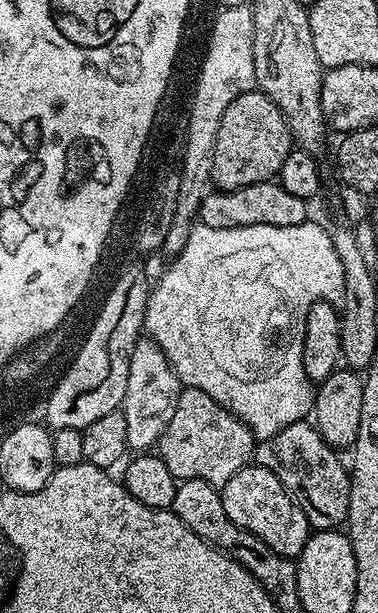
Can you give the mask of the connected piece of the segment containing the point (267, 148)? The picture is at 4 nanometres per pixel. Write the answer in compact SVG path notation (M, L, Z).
M254 91L239 95L239 99L231 103L231 147L221 147L221 165L213 165L212 184L224 191L276 178L283 167L283 159L287 159L294 145L283 111L275 107L267 94Z

